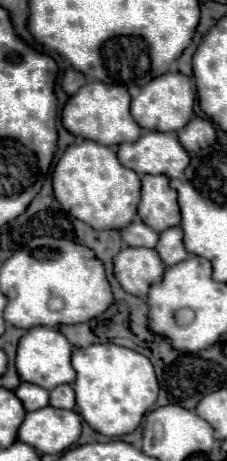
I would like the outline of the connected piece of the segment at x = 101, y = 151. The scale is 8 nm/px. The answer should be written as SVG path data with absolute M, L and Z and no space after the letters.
M81 141L63 153L53 169L53 193L61 207L93 229L123 229L133 221L139 205L139 175L123 167L111 147Z

